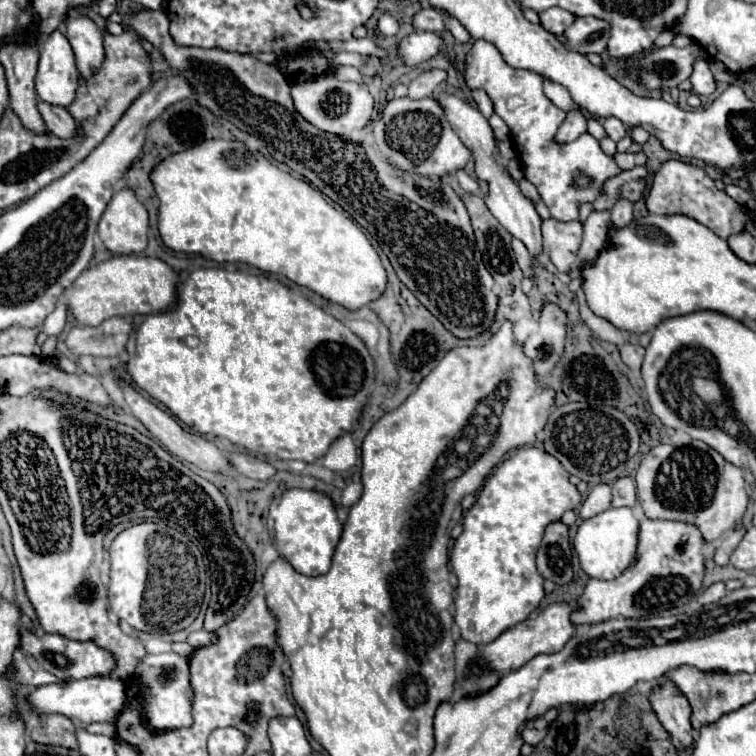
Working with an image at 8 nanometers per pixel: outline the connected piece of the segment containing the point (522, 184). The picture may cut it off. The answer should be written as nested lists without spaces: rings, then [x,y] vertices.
[[[523,178],[523,180],[519,182],[519,187],[522,194],[524,196],[527,196],[527,198],[529,198],[536,205],[540,199],[540,196],[535,186],[531,184],[528,180]]]

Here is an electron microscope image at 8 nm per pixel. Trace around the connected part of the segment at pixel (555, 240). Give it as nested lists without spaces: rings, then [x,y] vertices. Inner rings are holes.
[[[547,218],[541,224],[541,232],[543,242],[547,244],[551,254],[551,262],[557,266],[559,272],[569,272],[583,238],[581,222],[579,220],[559,222],[555,218]]]

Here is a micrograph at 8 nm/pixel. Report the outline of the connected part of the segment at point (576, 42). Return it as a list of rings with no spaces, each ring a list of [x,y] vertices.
[[[585,16],[577,18],[571,28],[567,28],[567,48],[579,54],[601,54],[607,48],[607,40],[611,34],[611,24],[607,20],[595,18],[595,16]]]

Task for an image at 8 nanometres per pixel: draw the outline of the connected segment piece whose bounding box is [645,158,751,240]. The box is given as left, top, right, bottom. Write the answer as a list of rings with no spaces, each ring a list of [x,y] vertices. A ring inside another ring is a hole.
[[[677,158],[665,160],[659,166],[659,170],[653,174],[653,184],[649,188],[649,194],[645,196],[645,204],[651,214],[691,216],[693,220],[701,222],[703,226],[713,230],[723,240],[727,240],[733,234],[743,232],[745,224],[751,220],[739,202],[735,202],[723,190],[717,190],[715,182],[705,174],[703,168],[699,168],[695,164],[687,164]]]

